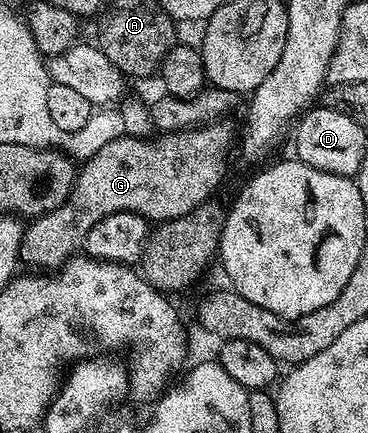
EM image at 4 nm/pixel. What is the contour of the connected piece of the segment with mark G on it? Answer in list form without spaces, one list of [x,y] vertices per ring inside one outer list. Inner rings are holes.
[[[220,119],[209,124],[185,128],[182,131],[166,131],[155,137],[140,138],[125,133],[118,134],[117,139],[104,143],[76,172],[76,180],[72,191],[58,205],[58,209],[37,215],[24,228],[24,240],[20,243],[20,259],[23,262],[38,263],[39,268],[54,269],[65,260],[75,256],[88,240],[90,229],[98,225],[106,217],[114,213],[129,211],[135,215],[143,215],[149,221],[163,221],[182,217],[211,198],[218,185],[228,171],[230,153],[236,139],[236,129],[228,122]]]

